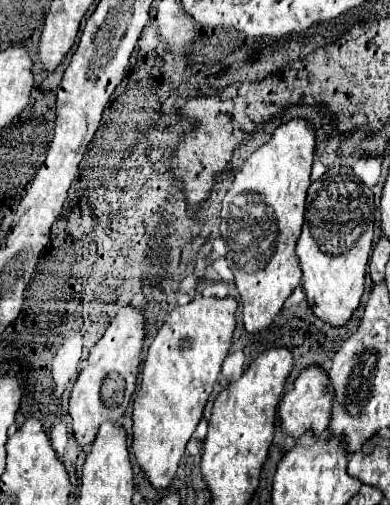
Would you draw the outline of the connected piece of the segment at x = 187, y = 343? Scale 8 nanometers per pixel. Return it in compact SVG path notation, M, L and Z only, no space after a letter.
M197 297L187 305L175 307L157 337L153 339L141 373L141 389L133 405L133 453L145 477L155 489L165 489L171 485L185 447L203 415L209 393L221 371L221 363L229 353L233 329L235 329L237 301L233 297Z

